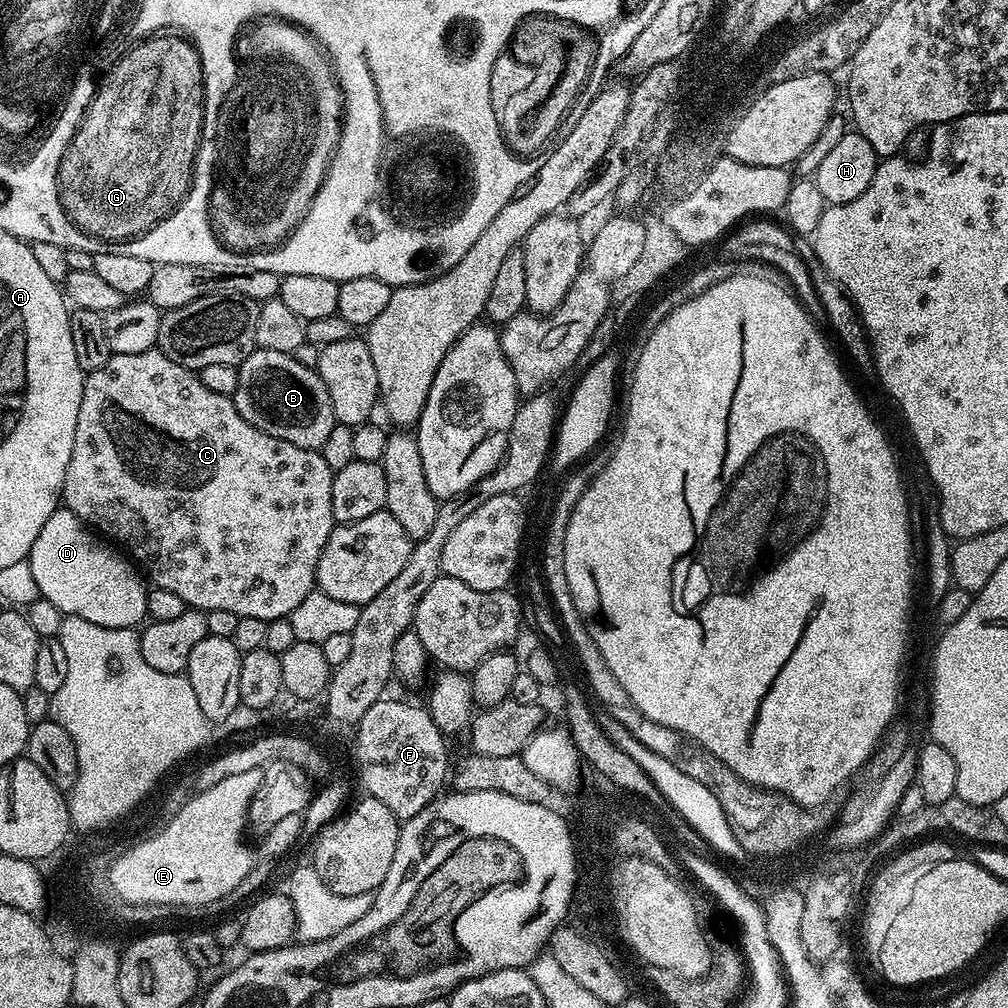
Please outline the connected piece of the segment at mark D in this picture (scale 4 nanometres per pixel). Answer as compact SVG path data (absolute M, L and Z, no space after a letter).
M61 506L46 518L27 562L40 596L54 602L65 616L86 618L86 622L107 628L136 628L148 616L150 588L137 565L101 539L69 508Z

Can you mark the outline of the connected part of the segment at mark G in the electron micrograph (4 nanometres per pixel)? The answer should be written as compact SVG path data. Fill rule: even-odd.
M153 34L139 42L104 73L96 97L82 113L59 167L61 192L72 219L99 236L137 232L157 216L163 216L180 199L180 193L189 190L192 167L198 159L192 140L199 144L202 140L202 132L196 128L196 84L204 84L204 79L195 44L180 34Z

